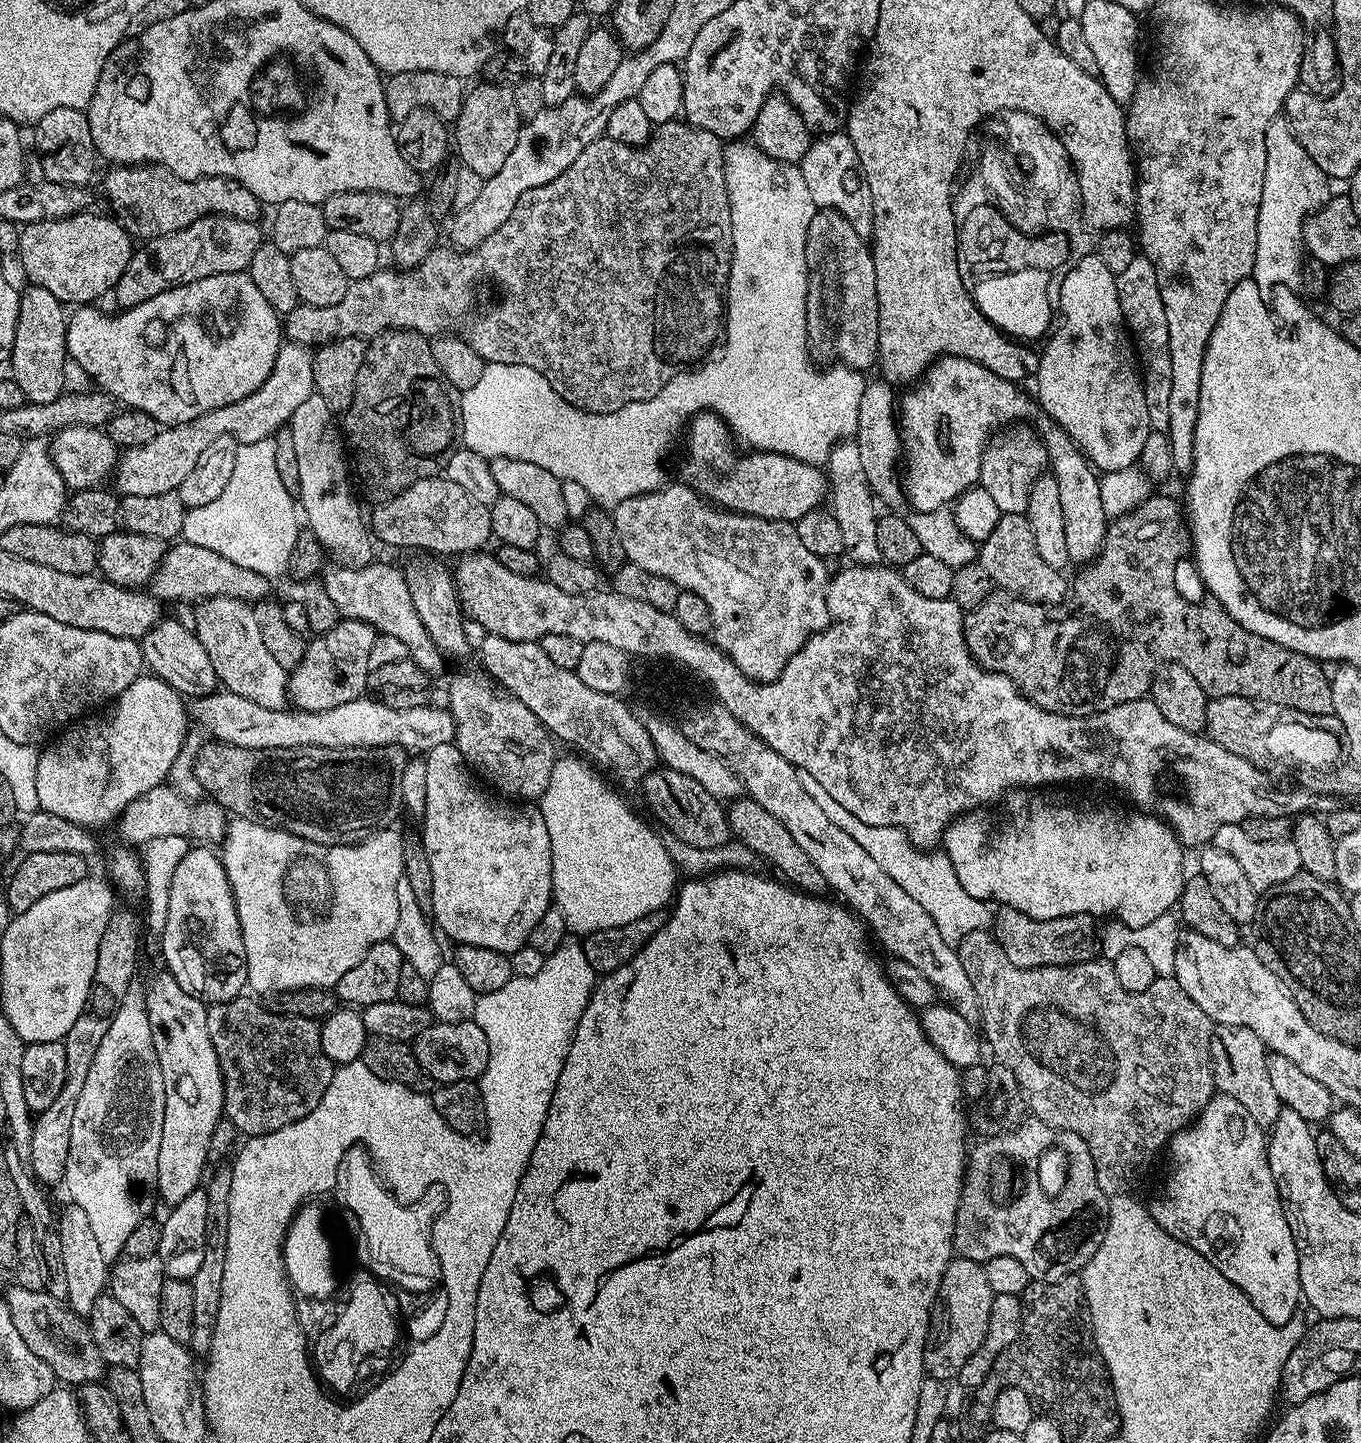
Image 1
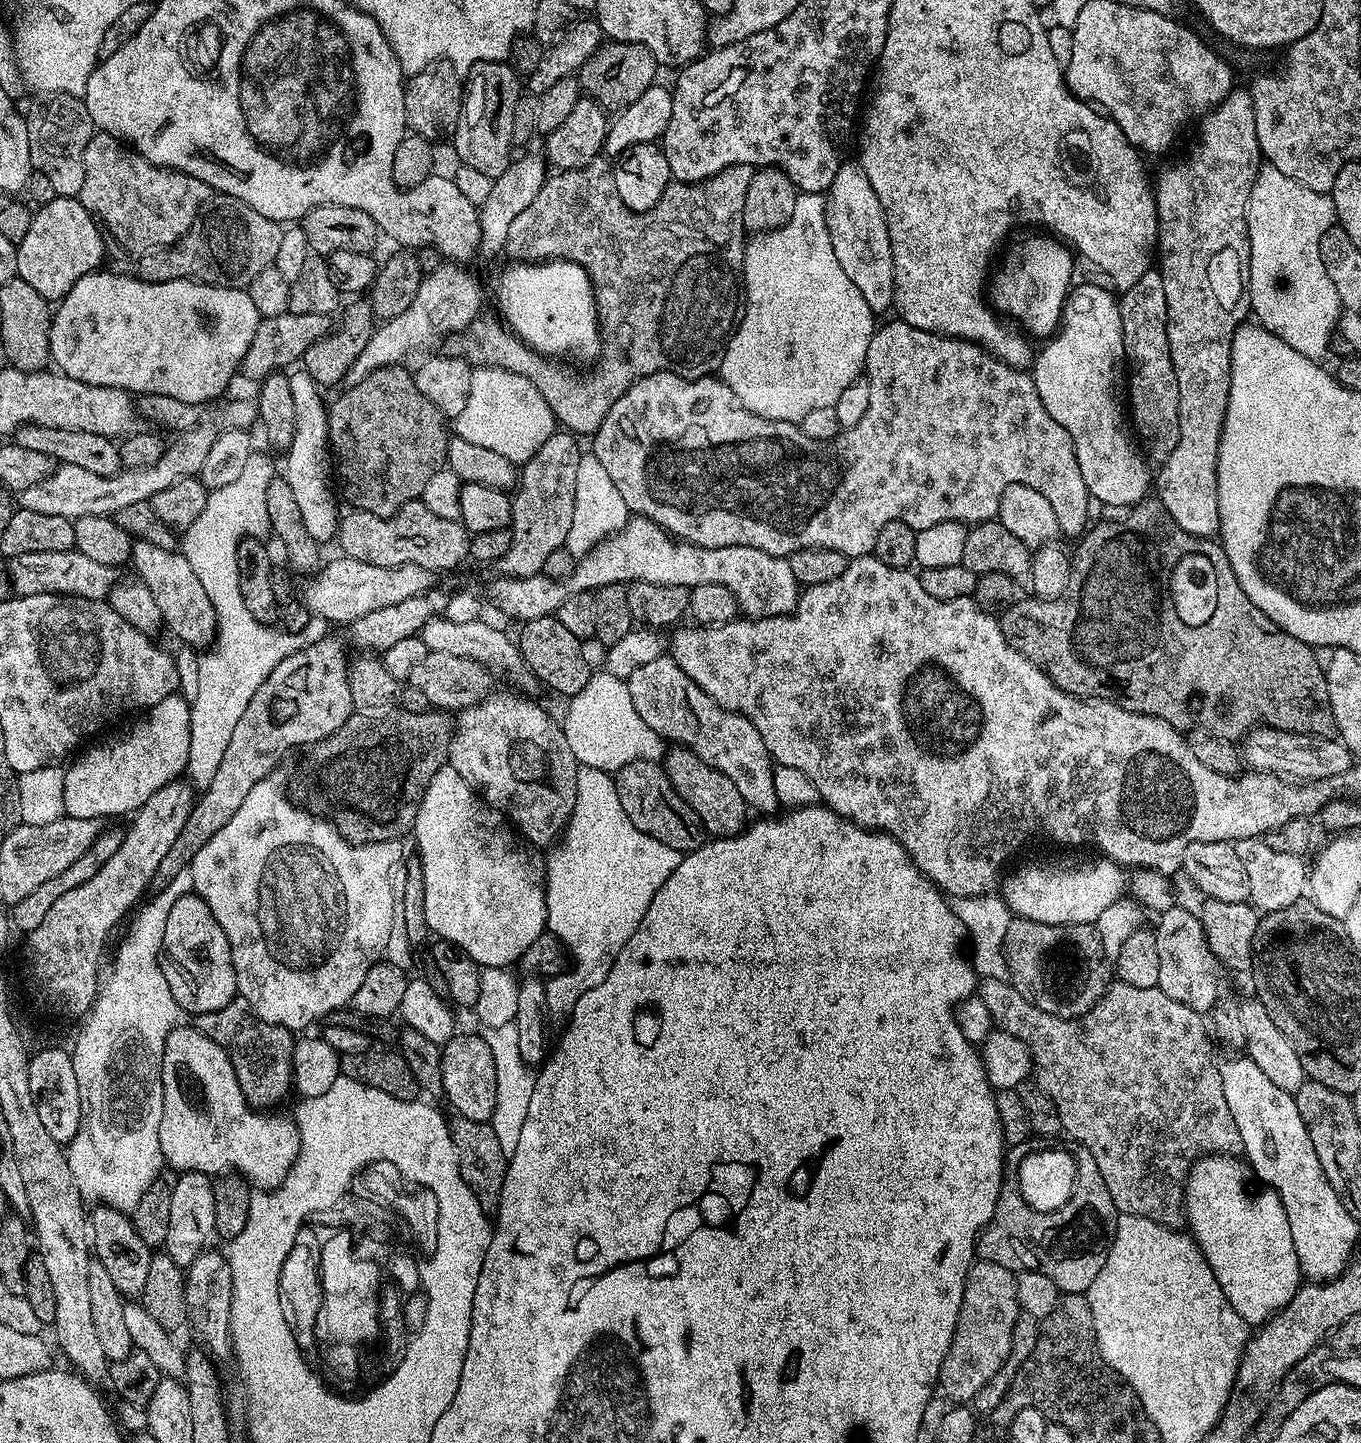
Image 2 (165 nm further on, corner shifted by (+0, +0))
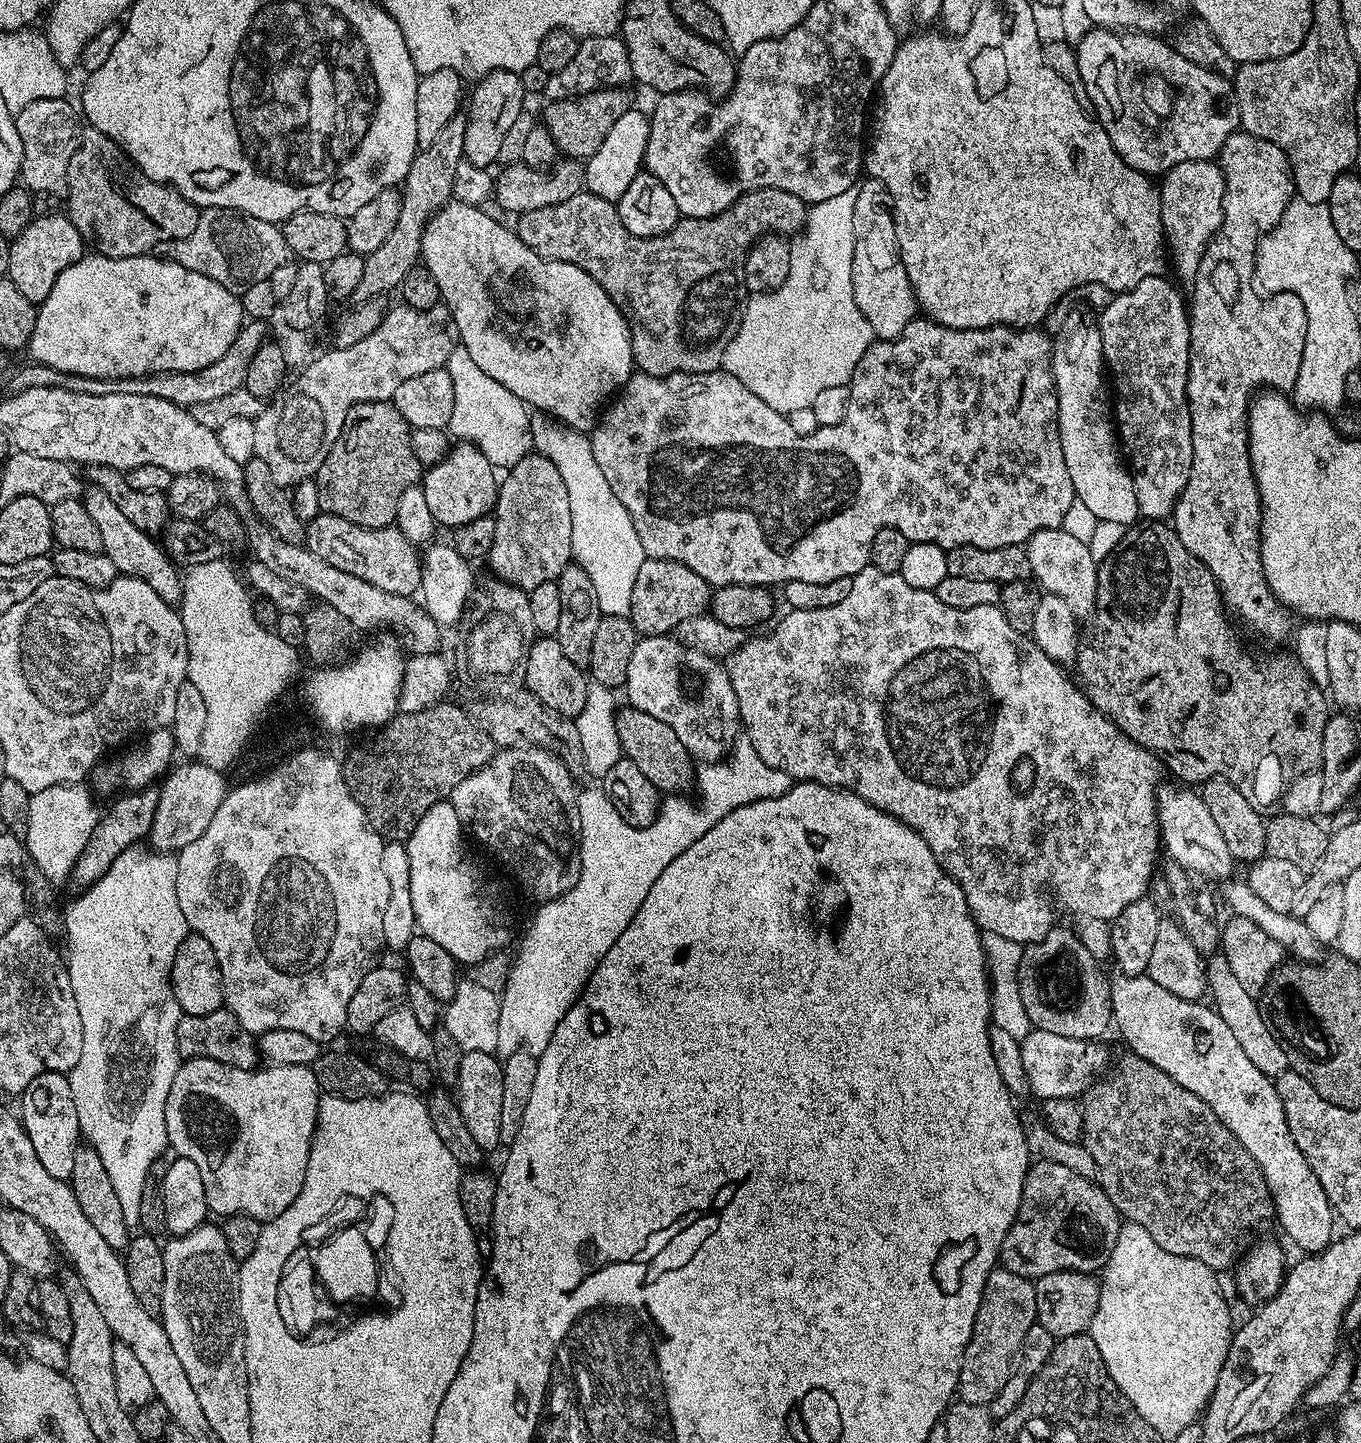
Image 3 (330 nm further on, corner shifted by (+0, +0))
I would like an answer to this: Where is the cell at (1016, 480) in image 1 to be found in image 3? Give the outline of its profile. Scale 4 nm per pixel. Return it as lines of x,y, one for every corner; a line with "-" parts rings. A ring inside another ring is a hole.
1063,527
1043,528
1026,541
1026,551
1030,558
1030,570
1035,583
1044,592
1058,594
1062,602
1077,618
1091,617
1096,607
1097,561
1092,561
1092,552
1085,541
1066,534

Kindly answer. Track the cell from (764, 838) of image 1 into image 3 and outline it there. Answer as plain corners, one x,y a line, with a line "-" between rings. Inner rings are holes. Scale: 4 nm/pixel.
624,706
616,712
616,724
623,755
634,762
634,766
638,766
638,770
642,770
642,774
646,774
646,778
650,778
650,782
654,782
661,793
676,794
684,790
680,788
686,787
691,780
693,783
694,757
686,750
686,746
682,746
678,734
674,734
666,722
658,722
658,718
653,718
642,710

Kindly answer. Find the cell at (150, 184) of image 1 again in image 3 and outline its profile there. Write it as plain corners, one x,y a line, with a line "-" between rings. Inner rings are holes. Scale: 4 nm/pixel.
91,126
81,131
78,150
74,150
74,158
70,158
66,203
68,220
74,222
85,245
92,247
93,244
96,247
93,249
99,255
110,258
146,256
174,240
187,238
194,226
198,226
201,214
201,209
182,198
182,194
178,194
175,188
154,182
146,174
142,174
142,170
132,163
131,158
114,141

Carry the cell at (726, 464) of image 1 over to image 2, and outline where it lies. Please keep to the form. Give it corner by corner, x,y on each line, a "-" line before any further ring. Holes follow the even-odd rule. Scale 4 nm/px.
892,318
889,324
881,323
870,338
862,376
870,386
870,403
866,406
866,414
853,428
843,429
833,440
815,440
795,423
754,416
746,406
742,406
734,390
730,390
730,386
726,386
724,381
715,375
701,376
699,380
687,380
669,372
650,374
634,382
634,386
630,386
630,390
626,390
626,394
622,394
622,398
618,398
618,402
610,406
610,414
602,418
602,426
598,426
598,430
591,437
590,452
596,456
598,462
602,462
603,469
610,474
610,479
614,482
615,489
622,494
629,513
654,521
669,536
698,548
748,546
771,556
785,558
807,548
825,548
849,558
866,556
872,552
878,530
882,530
886,522
901,520
917,533
930,526
938,526
939,523
958,522
965,526
975,526
995,520
1000,515
1000,495
1011,484
1025,484
1038,490
1038,494
1042,494
1042,498
1050,502
1054,518
1058,518
1061,533
1065,537
1083,537
1090,524
1090,497
1086,482
1082,478
1082,470
1078,470
1076,447
1070,434
1066,434
1066,430
1062,430
1062,426
1058,426
1058,422
1050,418
1050,410
1042,406
1036,383
1025,369
1006,366
1006,362
994,358
987,350
979,348
969,340
939,336
937,332
918,330
904,320

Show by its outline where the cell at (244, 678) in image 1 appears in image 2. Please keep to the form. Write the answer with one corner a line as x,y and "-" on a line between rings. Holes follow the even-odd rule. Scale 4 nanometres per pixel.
138,540
132,545
130,568
133,568
140,583
154,596
160,619
165,629
173,632
175,639
197,650
204,650
216,639
216,615
202,582
194,575
190,562
186,562
183,551
162,550
148,540

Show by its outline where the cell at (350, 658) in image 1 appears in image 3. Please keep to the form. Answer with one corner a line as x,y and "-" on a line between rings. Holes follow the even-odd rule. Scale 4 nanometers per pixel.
529,454
503,473
498,484
494,509
494,546
486,564
492,567
491,575
530,593
542,582
557,581
566,565
573,563
571,550
571,506
563,474
555,462
546,456

